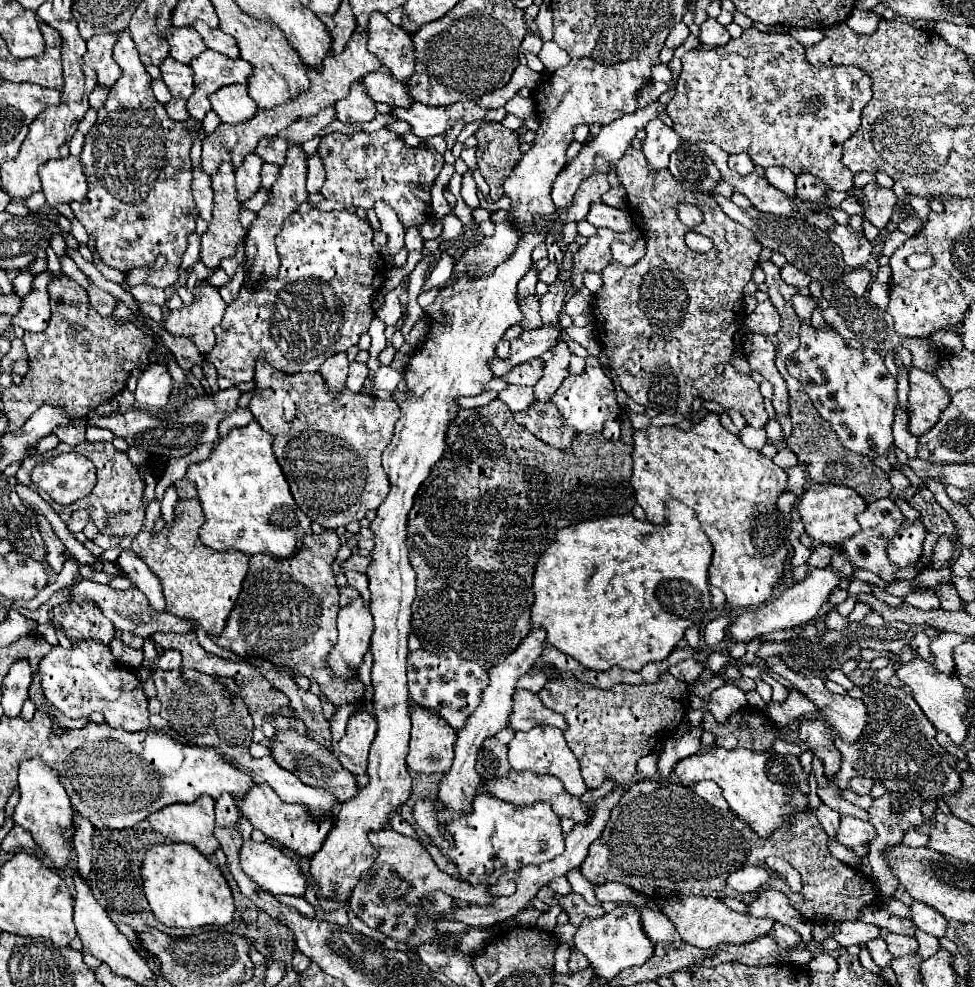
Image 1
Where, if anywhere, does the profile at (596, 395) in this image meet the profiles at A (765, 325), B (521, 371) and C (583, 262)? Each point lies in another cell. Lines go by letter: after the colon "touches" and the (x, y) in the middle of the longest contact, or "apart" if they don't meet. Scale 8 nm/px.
A: apart
B: apart
C: apart

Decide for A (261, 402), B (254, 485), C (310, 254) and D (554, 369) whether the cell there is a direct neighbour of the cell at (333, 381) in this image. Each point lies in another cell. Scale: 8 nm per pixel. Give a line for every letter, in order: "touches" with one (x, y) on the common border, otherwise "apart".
A: touches (328, 385)
B: apart
C: touches (330, 357)
D: apart

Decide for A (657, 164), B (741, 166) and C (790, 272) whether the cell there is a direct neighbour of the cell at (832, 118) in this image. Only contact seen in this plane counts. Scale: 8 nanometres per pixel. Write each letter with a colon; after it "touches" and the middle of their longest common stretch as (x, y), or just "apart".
A: touches (676, 133)
B: touches (746, 154)
C: apart

